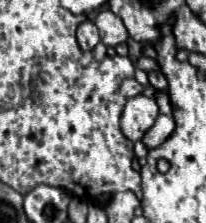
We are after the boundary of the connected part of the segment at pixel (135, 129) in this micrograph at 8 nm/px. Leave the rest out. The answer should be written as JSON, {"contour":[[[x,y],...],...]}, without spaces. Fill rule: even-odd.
{"contour":[[[139,94],[135,98],[129,98],[119,120],[121,132],[125,134],[127,140],[137,142],[151,128],[151,124],[155,122],[155,116],[159,116],[159,108],[151,96]]]}

